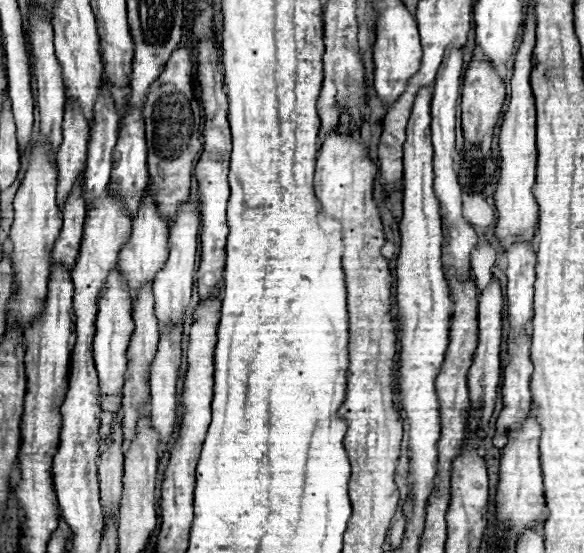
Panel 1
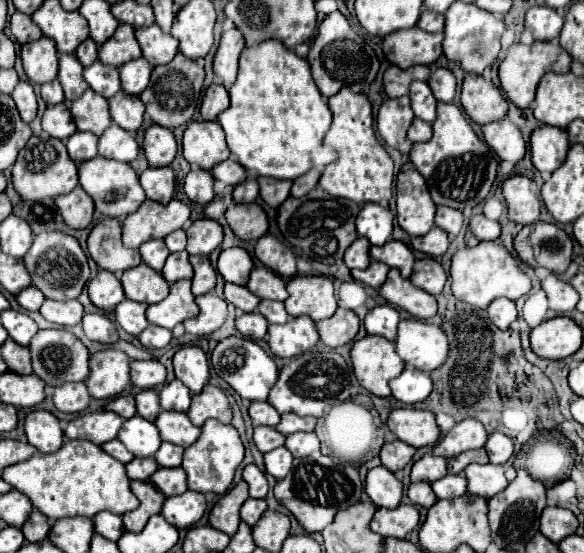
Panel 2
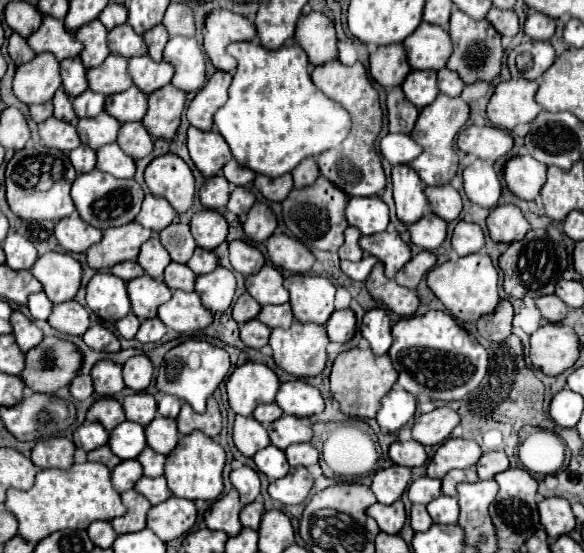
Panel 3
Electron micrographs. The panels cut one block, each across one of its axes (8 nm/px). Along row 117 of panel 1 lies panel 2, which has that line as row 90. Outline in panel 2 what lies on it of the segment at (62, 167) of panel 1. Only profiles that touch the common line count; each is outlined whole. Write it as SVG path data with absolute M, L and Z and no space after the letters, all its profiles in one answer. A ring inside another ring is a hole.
M60 54L60 68L58 68L58 80L64 88L66 104L82 96L82 92L88 88L88 84L82 78L82 64L74 54Z

